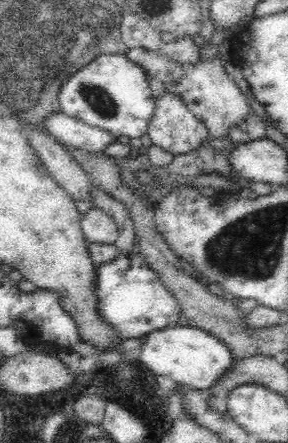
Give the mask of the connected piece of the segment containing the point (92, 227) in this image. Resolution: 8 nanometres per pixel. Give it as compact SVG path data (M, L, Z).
M91 207L81 217L81 229L86 240L91 243L114 244L119 237L119 228L112 216L99 207Z

